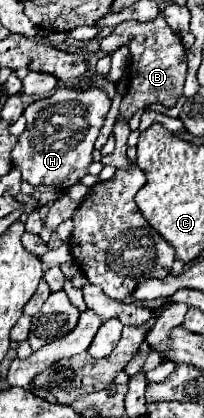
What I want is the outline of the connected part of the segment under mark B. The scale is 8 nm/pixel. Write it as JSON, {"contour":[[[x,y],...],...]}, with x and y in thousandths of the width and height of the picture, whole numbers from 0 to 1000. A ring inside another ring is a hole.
{"contour":[[[770,38],[740,53],[603,53],[490,100],[495,120],[534,127],[608,108],[642,120],[642,153],[623,172],[623,225],[593,239],[574,287],[623,292],[672,263],[750,244],[779,244],[819,258],[858,254],[868,234],[897,225],[897,196],[917,177],[917,134],[887,86],[819,62],[799,38]]]}

